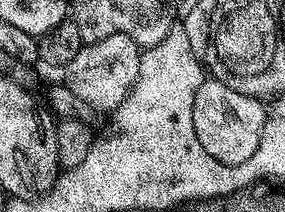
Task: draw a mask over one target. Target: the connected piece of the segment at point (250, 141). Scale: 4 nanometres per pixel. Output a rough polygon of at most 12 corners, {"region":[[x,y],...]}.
{"region":[[211,76],[194,92],[198,144],[246,164],[264,131],[261,99]]}

